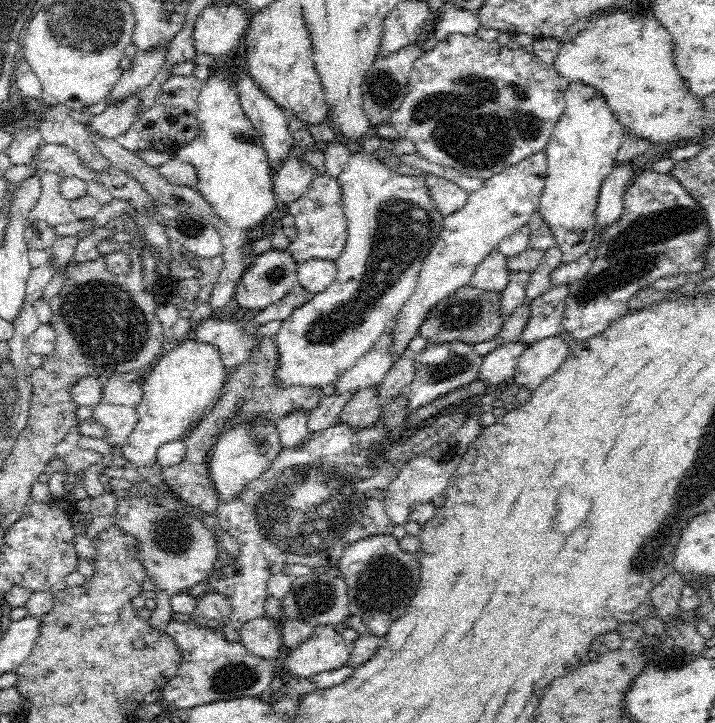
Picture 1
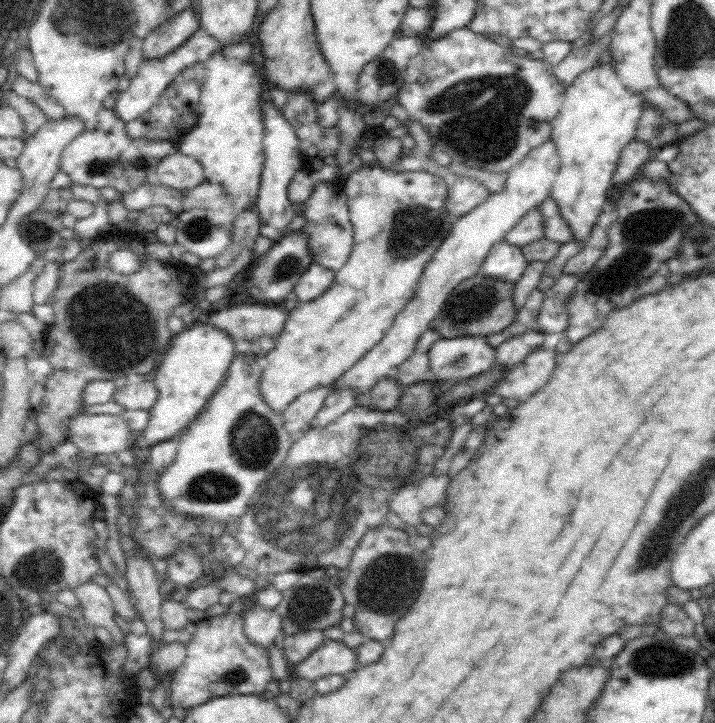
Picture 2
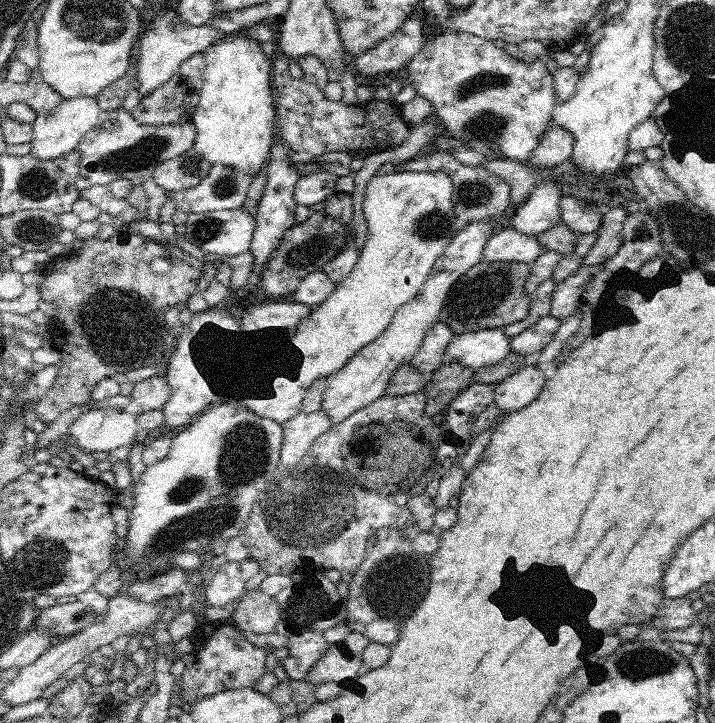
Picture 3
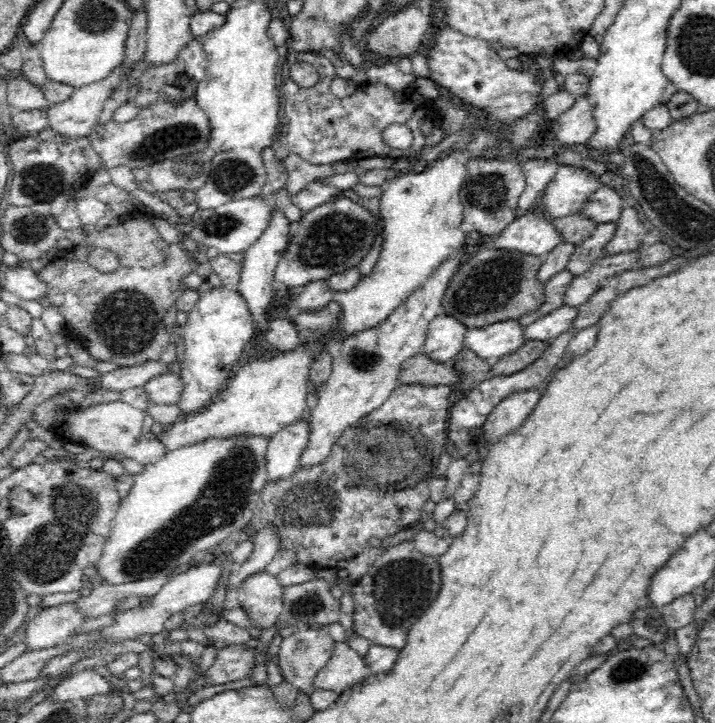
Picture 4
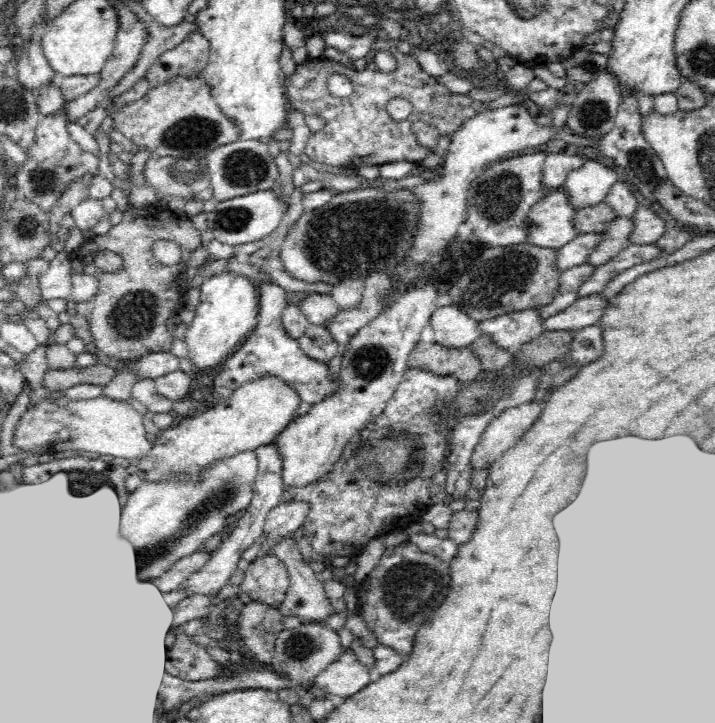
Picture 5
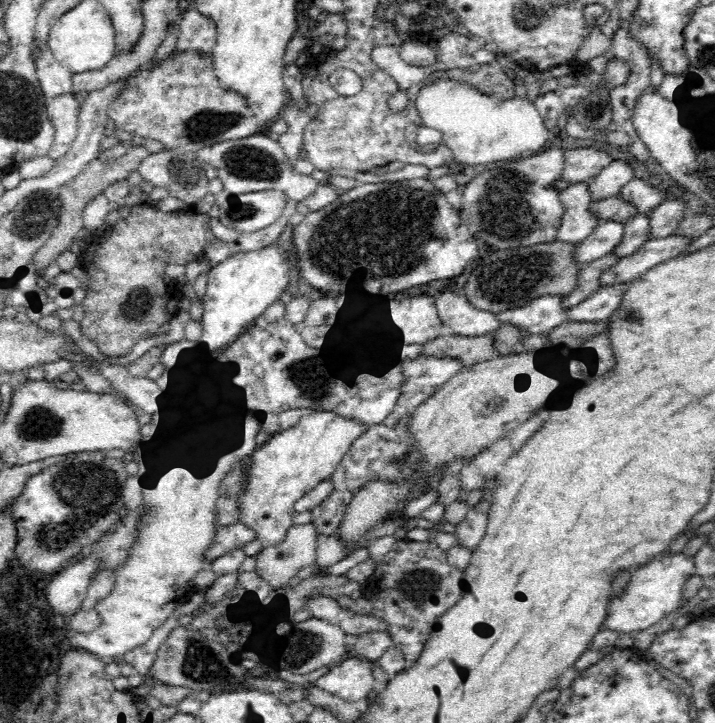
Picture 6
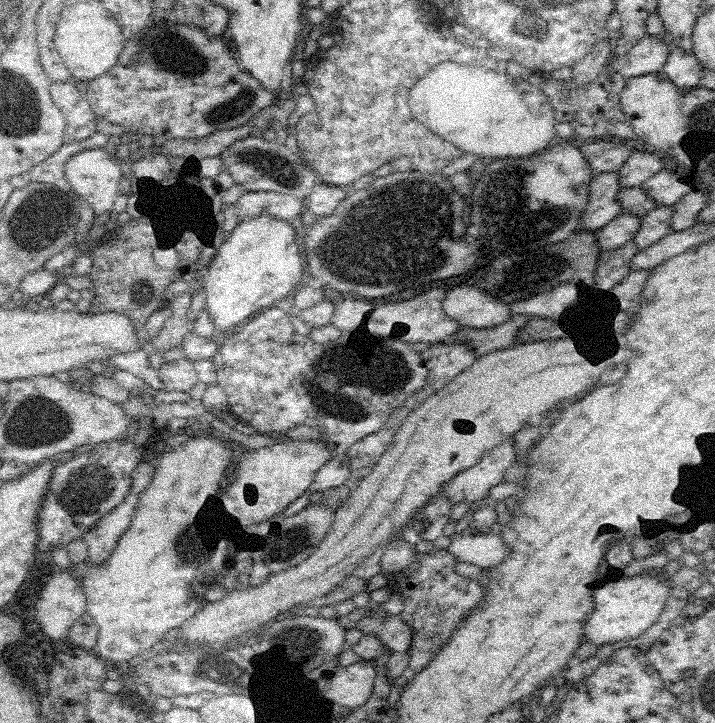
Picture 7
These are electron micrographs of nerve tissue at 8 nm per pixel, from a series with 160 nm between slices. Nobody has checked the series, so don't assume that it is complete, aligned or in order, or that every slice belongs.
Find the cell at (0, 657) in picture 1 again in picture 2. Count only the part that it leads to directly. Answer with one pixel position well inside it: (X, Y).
(41, 628)

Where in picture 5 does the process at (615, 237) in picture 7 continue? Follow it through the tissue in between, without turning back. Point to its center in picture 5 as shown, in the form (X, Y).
(574, 255)

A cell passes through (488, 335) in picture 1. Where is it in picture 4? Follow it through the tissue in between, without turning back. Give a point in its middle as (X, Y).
(498, 286)

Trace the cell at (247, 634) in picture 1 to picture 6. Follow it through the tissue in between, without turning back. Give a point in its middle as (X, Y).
(278, 564)

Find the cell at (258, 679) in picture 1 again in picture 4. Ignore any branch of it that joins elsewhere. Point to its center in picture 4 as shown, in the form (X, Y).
(234, 663)

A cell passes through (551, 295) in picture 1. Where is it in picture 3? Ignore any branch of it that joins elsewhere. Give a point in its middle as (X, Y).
(565, 301)

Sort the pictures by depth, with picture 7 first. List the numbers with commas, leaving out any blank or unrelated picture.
7, 6, 5, 4, 3, 2, 1

